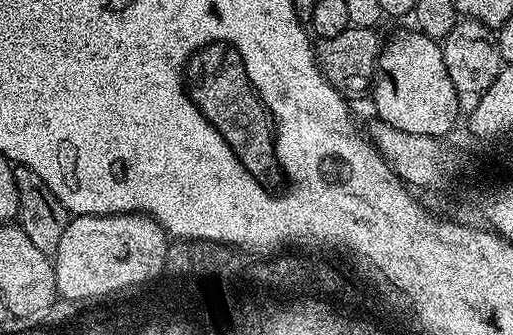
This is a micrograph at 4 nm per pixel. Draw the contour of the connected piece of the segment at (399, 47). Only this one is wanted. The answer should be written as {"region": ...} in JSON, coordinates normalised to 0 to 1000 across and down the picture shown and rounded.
{"region":[[[811,87],[782,93],[745,137],[725,284],[741,364],[786,397],[867,409],[891,367],[895,278],[871,218],[860,128]]]}

